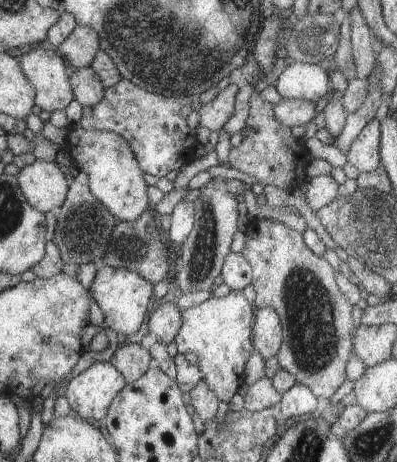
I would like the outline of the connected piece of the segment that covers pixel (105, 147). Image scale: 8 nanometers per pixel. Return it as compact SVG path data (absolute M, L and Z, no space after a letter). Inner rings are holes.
M73 128L66 139L65 150L72 157L81 173L90 179L90 189L95 198L120 221L136 221L147 210L147 184L141 172L137 155L130 142L122 135L111 131Z

